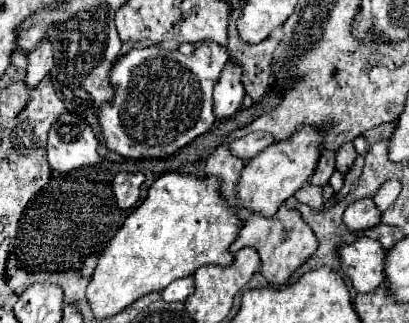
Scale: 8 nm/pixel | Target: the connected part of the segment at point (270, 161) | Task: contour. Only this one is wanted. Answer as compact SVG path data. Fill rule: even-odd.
M301 130L291 136L291 140L281 140L275 146L269 146L267 150L259 152L241 172L239 182L235 184L235 196L237 206L245 208L249 212L259 212L265 218L275 216L279 206L291 198L299 188L303 188L309 178L313 176L313 170L319 160L321 150L321 138L317 130Z

